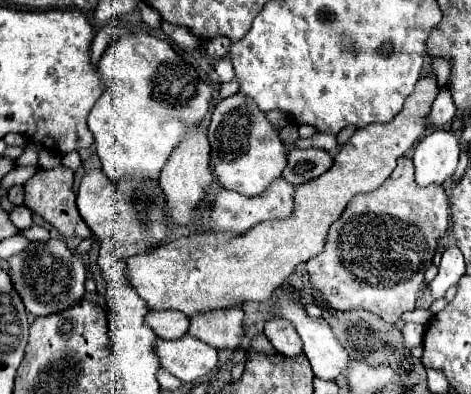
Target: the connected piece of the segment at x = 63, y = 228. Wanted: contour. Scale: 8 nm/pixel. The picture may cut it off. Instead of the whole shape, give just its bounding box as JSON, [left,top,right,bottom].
[24,166,92,238]

